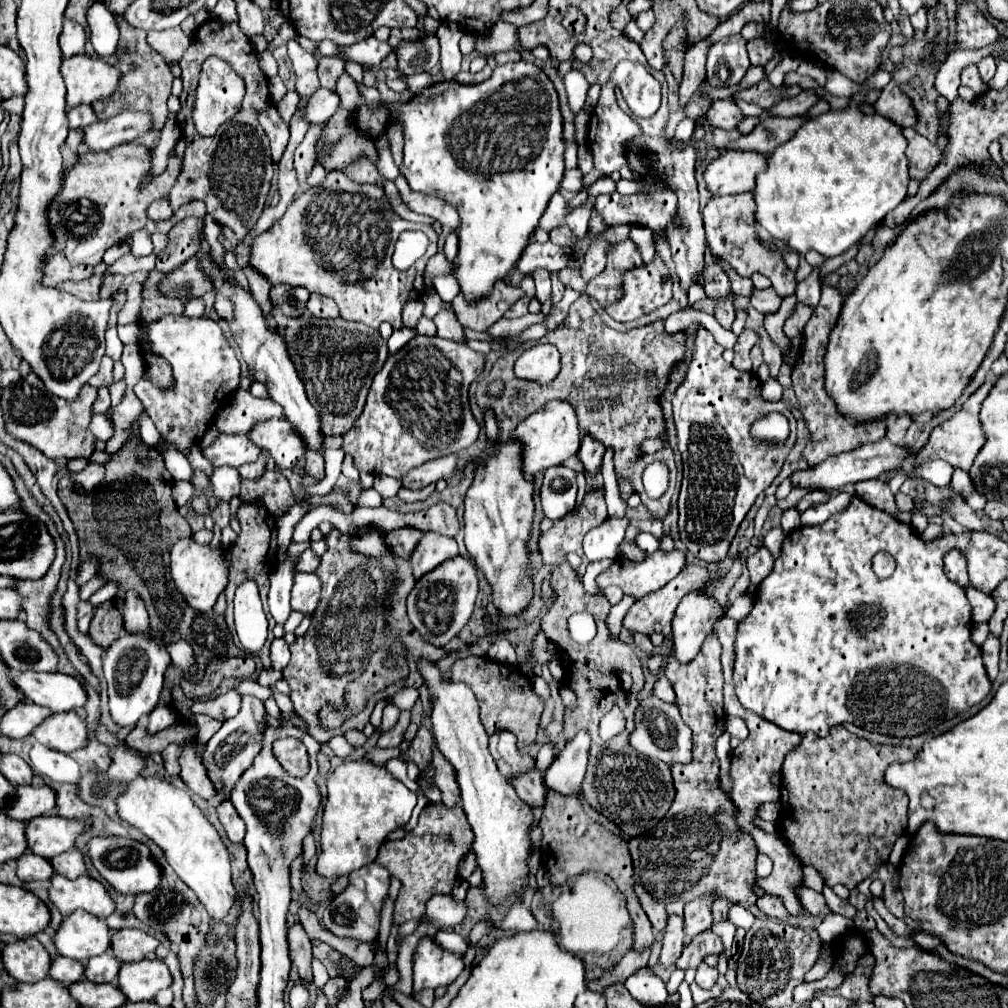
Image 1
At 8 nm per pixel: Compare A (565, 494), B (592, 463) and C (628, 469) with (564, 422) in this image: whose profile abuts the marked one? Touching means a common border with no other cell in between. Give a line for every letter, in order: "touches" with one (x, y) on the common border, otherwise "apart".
A: touches (553, 465)
B: touches (580, 443)
C: touches (544, 405)

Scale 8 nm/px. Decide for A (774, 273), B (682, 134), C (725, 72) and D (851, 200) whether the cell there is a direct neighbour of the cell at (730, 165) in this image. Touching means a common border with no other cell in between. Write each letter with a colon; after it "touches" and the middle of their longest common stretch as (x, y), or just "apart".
A: touches (732, 193)
B: apart
C: apart
D: touches (761, 172)

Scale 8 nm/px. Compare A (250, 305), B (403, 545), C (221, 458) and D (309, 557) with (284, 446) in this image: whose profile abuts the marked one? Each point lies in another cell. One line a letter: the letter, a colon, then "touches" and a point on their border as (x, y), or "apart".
A: touches (296, 432)
B: apart
C: touches (253, 442)
D: apart

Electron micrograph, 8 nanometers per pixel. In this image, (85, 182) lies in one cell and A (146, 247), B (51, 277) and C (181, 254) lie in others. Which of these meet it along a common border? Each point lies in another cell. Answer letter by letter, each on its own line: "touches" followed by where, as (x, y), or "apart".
A: touches (137, 231)
B: touches (76, 264)
C: touches (183, 220)

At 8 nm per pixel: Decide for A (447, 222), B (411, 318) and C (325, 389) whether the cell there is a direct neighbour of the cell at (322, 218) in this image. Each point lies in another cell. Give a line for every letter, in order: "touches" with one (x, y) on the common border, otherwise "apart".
A: touches (437, 242)
B: touches (403, 308)
C: touches (358, 321)

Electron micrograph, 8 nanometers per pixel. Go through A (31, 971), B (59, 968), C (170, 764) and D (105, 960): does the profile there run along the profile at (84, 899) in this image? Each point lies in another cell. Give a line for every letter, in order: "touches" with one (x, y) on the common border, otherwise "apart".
A: apart
B: apart
C: apart
D: apart

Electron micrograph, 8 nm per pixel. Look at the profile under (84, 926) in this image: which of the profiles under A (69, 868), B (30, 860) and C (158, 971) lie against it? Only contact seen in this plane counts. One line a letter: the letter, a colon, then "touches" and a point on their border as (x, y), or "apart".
A: apart
B: apart
C: apart

